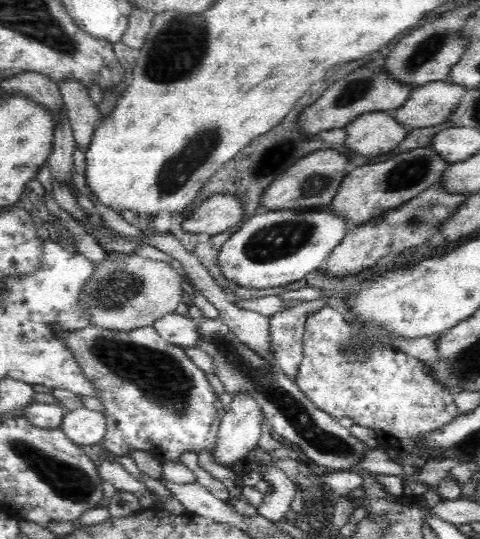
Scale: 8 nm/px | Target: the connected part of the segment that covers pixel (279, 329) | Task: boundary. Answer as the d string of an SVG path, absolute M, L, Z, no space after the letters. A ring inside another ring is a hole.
M325 300L304 301L273 317L269 316L273 365L281 369L292 381L297 377L297 367L301 365L303 357L305 321L309 315L327 306Z

